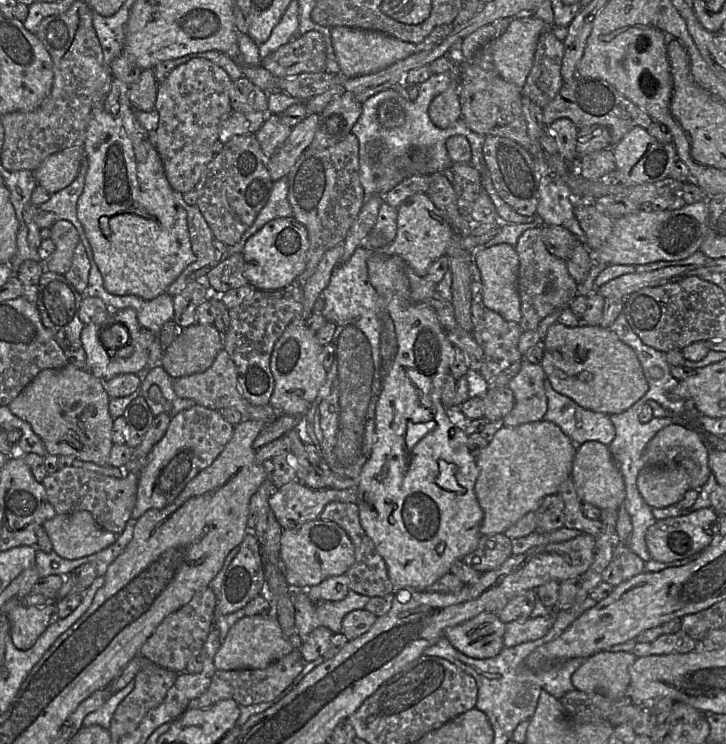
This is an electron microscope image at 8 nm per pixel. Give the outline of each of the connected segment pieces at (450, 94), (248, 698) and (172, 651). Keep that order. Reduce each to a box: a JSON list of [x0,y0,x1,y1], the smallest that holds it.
[[428,81,462,128],[188,649,305,709],[140,587,217,673]]

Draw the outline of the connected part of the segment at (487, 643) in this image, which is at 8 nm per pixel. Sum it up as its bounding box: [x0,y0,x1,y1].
[444,612,505,659]

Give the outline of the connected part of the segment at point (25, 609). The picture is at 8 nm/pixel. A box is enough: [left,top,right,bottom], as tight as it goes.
[7,603,57,650]

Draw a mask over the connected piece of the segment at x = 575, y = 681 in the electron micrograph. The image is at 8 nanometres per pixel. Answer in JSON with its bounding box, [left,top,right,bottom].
[571,651,637,700]

